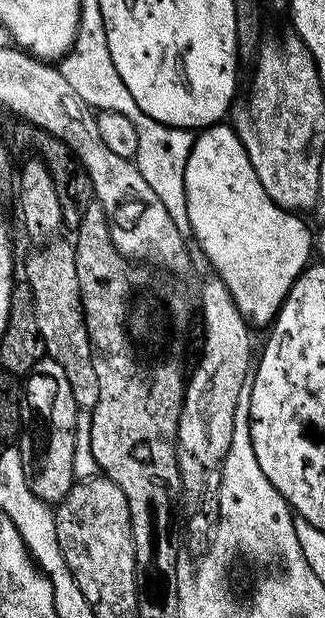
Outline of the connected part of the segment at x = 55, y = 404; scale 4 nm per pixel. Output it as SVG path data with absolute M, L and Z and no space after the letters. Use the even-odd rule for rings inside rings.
M45 356L25 375L21 388L22 430L18 433L16 445L24 460L24 476L28 476L28 488L32 488L32 496L47 504L57 504L65 498L76 481L73 446L79 399L72 384L68 384L68 376L64 376L64 368L60 368L56 360Z

